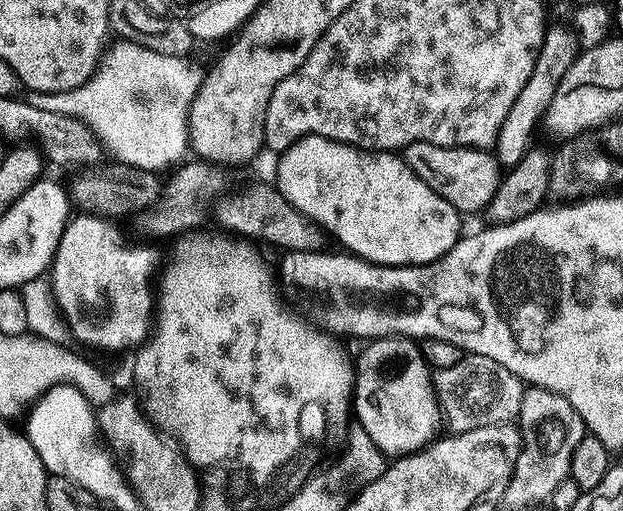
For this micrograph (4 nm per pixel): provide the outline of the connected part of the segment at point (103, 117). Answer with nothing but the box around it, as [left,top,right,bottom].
[28,43,203,173]

